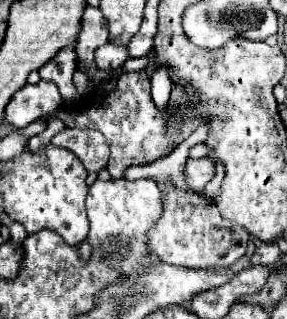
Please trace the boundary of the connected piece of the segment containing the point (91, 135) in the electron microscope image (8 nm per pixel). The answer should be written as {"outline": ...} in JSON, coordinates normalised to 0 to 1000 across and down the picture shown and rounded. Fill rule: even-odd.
{"outline":[[[223,401],[188,426],[188,458],[265,483],[307,539],[348,539],[376,514],[383,464],[362,420],[341,408]]]}

